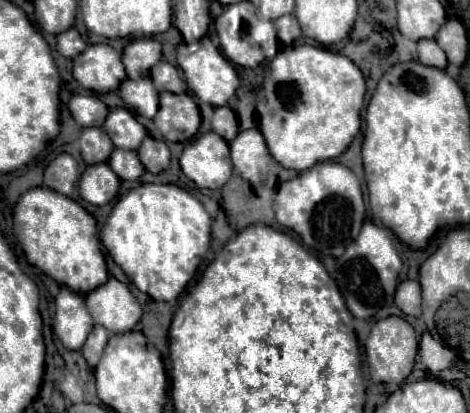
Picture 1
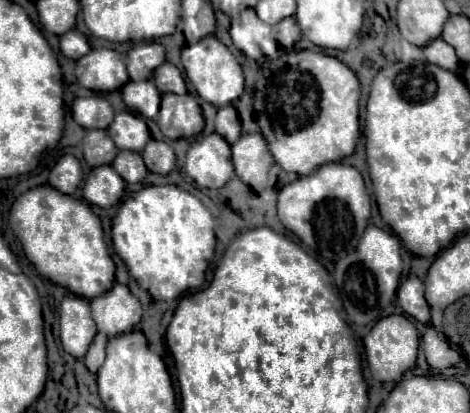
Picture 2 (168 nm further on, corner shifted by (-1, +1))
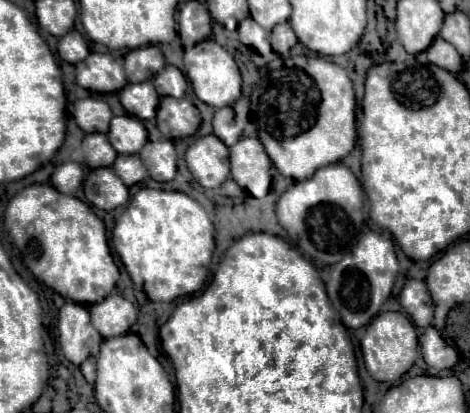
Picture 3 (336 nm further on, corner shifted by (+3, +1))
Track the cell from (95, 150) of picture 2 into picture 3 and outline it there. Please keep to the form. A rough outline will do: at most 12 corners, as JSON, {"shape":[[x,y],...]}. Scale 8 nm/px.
{"shape":[[105,134],[83,138],[83,156],[89,168],[113,166],[117,152]]}

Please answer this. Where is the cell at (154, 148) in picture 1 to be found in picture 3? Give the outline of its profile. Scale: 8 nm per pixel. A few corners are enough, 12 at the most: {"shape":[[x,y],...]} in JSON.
{"shape":[[171,140],[147,142],[139,152],[149,176],[171,182],[177,154]]}

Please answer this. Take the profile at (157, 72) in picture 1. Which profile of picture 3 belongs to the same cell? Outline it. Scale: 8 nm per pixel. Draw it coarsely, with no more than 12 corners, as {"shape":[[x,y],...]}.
{"shape":[[175,66],[153,78],[159,96],[183,98],[187,80]]}

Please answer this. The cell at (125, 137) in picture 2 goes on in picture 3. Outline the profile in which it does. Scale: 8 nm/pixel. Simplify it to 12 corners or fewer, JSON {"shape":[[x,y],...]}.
{"shape":[[115,116],[107,136],[119,154],[137,154],[147,130],[135,116]]}

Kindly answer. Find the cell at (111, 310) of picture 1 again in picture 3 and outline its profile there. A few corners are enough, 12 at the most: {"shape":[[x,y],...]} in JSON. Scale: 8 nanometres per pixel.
{"shape":[[121,294],[89,308],[103,338],[129,332],[137,308]]}

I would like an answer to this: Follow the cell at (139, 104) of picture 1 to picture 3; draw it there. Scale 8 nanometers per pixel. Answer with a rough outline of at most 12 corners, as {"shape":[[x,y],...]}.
{"shape":[[151,82],[127,84],[121,106],[139,120],[151,120],[159,94]]}

